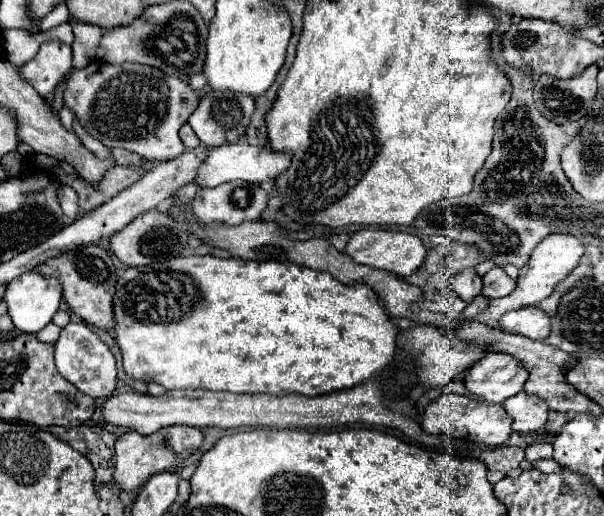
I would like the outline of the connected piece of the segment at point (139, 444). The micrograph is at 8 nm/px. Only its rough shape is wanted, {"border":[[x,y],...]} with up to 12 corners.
{"border":[[186,425],[152,435],[128,431],[114,451],[114,481],[138,491],[178,471],[202,445]]}

